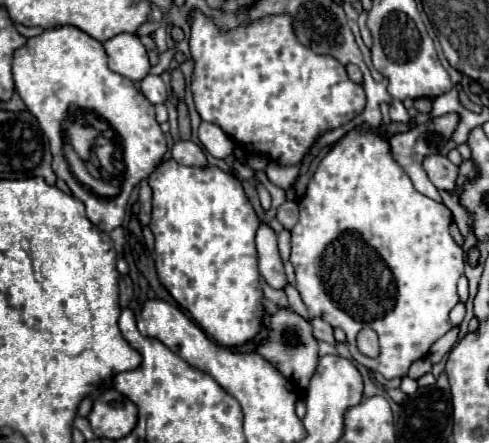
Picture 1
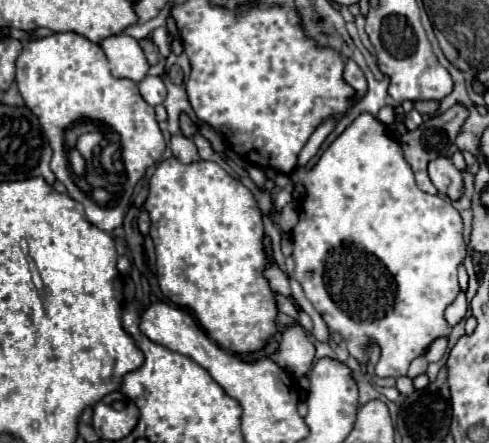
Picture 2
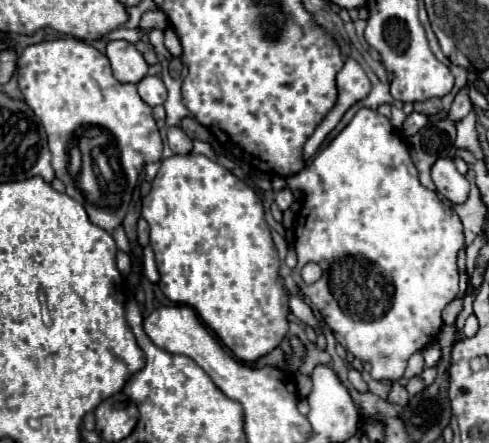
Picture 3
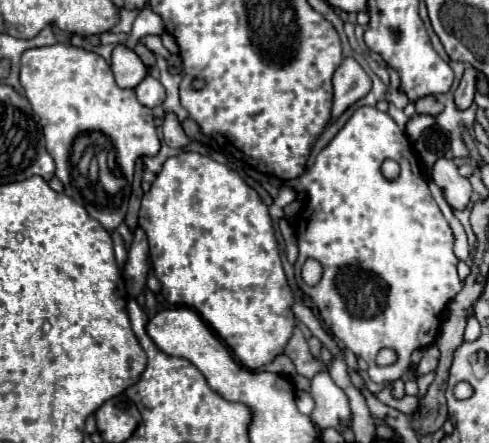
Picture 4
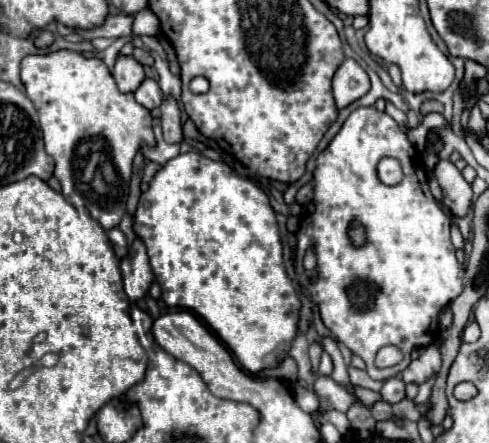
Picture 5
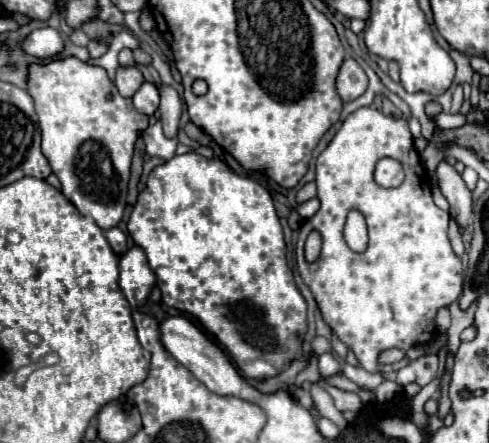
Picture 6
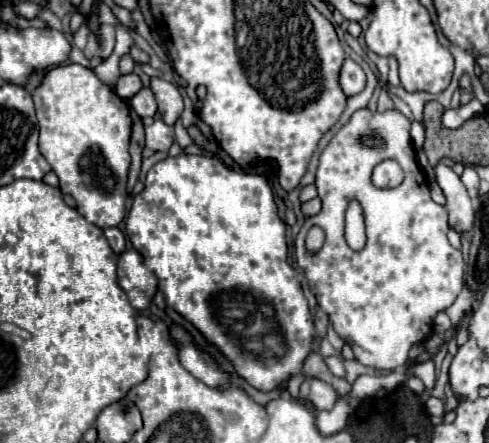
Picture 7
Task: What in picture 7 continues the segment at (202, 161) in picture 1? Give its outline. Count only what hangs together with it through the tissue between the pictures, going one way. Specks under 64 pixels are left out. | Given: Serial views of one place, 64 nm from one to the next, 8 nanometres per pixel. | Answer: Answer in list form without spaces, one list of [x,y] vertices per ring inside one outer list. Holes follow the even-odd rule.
[[[150,78],[150,88],[158,102],[158,112],[166,124],[174,124],[182,112],[182,96],[178,88],[162,78]]]

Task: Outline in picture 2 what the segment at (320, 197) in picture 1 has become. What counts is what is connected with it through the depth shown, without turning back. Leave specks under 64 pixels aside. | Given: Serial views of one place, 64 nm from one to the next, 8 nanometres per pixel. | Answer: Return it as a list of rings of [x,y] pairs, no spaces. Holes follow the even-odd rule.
[[[364,112],[360,114],[324,152],[322,156],[318,158],[318,162],[306,170],[306,168],[300,168],[296,172],[290,174],[290,180],[292,184],[300,182],[304,188],[306,188],[306,198],[302,202],[302,208],[300,208],[300,220],[298,224],[294,226],[292,230],[292,242],[294,242],[294,260],[296,260],[296,270],[294,270],[294,278],[302,284],[304,288],[304,294],[306,298],[312,302],[312,306],[318,310],[318,314],[324,318],[324,322],[328,324],[328,328],[332,332],[338,332],[346,344],[348,344],[348,352],[362,364],[368,362],[368,348],[370,344],[378,344],[380,346],[380,360],[376,364],[376,376],[384,378],[384,376],[394,376],[394,378],[400,378],[400,376],[406,376],[406,370],[410,366],[410,362],[424,354],[426,348],[436,340],[436,338],[442,338],[442,336],[448,336],[452,326],[444,320],[444,310],[450,302],[454,302],[456,294],[460,292],[460,286],[458,286],[458,264],[464,260],[464,240],[462,240],[462,222],[458,222],[458,212],[450,206],[450,202],[442,200],[440,196],[434,196],[434,194],[426,194],[422,192],[416,182],[414,182],[414,172],[410,168],[410,164],[404,160],[404,152],[398,144],[398,140],[394,140],[392,136],[386,134],[386,126],[372,114]]]

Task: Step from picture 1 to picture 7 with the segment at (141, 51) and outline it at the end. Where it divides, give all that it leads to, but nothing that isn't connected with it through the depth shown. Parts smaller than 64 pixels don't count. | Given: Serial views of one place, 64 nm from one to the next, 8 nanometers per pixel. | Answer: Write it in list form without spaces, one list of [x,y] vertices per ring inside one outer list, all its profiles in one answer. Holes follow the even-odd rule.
[[[128,74],[128,76],[120,76],[114,90],[120,98],[132,98],[138,90],[142,88],[142,82],[136,74]]]

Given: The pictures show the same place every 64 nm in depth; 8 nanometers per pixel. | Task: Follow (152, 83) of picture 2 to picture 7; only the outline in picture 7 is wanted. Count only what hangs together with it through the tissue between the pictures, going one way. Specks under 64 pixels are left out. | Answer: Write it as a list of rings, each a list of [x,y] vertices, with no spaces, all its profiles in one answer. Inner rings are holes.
[[[142,88],[134,98],[132,98],[132,106],[136,110],[136,114],[140,118],[146,116],[154,116],[156,114],[156,100],[154,100],[154,92],[150,88]]]

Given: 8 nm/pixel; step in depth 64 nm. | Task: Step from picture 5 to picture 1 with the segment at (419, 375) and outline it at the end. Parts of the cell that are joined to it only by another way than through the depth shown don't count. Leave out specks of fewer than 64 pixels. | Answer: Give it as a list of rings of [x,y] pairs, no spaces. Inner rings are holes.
[[[452,328],[448,334],[444,334],[440,340],[436,340],[436,344],[432,344],[430,354],[428,354],[430,362],[440,362],[452,350],[456,340],[458,340],[458,328]]]

